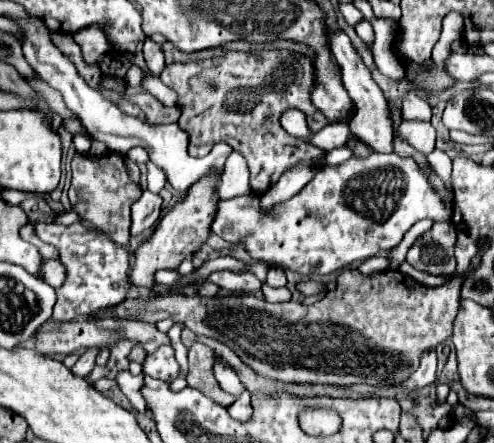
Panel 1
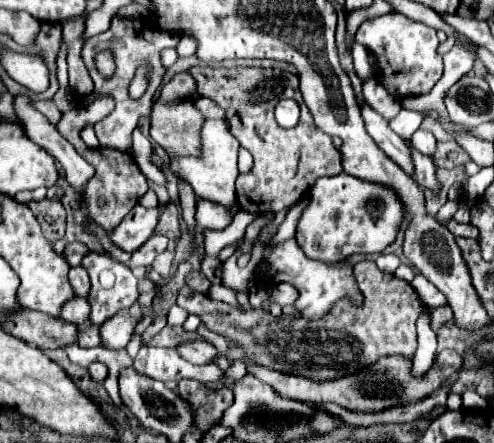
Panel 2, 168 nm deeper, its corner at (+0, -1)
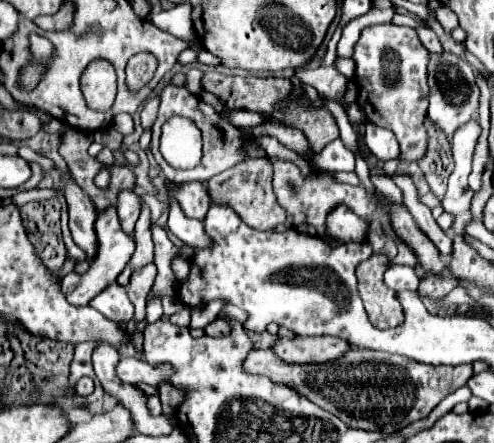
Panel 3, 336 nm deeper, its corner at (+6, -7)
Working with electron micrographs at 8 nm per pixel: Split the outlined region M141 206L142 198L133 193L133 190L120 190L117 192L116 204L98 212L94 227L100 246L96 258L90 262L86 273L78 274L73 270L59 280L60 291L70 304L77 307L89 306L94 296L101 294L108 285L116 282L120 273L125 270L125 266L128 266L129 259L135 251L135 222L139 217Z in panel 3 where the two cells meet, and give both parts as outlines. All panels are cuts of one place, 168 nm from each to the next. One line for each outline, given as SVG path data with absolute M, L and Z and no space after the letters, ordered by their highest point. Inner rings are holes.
M120 190L117 192L115 206L122 231L125 231L126 235L134 237L135 222L141 211L142 198L133 193L133 190Z
M112 204L104 208L104 211L98 212L94 227L100 246L96 258L93 258L93 261L90 262L89 270L83 274L75 273L73 270L59 280L60 291L64 293L67 301L74 306L89 306L94 296L101 294L101 291L104 291L108 285L116 282L120 273L125 270L125 266L128 266L129 259L135 251L134 237L130 237L130 235L126 235L125 231L122 231L116 211L116 206Z

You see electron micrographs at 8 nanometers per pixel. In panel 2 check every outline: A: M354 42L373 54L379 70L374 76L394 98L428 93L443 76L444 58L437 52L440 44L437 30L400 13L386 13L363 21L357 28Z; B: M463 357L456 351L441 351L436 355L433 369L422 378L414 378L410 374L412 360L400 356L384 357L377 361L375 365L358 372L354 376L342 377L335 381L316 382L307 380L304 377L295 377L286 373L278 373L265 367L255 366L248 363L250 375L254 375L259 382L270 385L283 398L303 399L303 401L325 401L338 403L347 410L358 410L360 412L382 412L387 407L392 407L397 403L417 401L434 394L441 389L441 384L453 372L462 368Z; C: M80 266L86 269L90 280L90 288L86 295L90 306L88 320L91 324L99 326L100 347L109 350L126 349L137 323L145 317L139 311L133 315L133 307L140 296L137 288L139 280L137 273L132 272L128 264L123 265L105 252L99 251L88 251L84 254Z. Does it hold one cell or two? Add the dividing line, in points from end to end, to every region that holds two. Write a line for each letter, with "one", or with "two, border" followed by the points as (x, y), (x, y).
A: one
B: one
C: two, border (132, 308), (119, 309), (100, 326)

